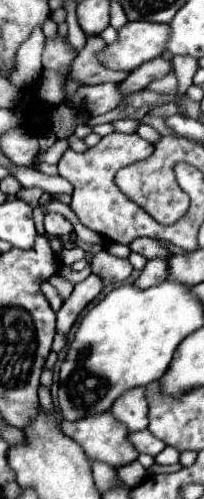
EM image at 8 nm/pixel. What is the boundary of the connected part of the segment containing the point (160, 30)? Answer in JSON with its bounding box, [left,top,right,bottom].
[98,21,172,71]

